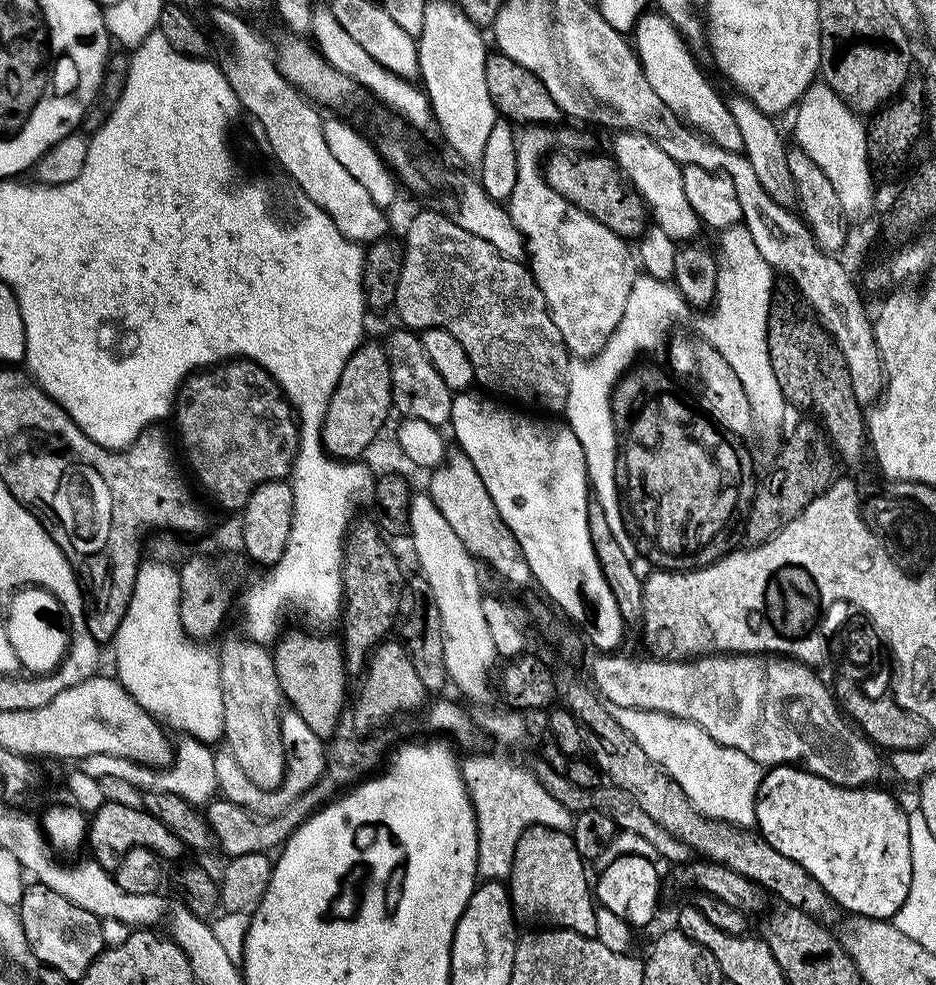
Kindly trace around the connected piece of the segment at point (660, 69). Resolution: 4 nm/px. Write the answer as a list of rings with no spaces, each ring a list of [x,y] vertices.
[[[648,10],[637,19],[634,29],[634,47],[640,60],[640,69],[646,74],[646,82],[654,86],[654,94],[674,110],[685,124],[702,133],[731,152],[743,152],[741,131],[730,114],[727,99],[716,93],[716,88],[704,77],[702,69],[696,65],[697,57],[688,48],[683,36],[675,26],[656,10]]]

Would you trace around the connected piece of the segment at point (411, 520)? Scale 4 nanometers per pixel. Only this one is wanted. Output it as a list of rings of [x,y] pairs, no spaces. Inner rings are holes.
[[[417,491],[411,502],[412,505],[408,511],[408,532],[410,537],[412,536],[412,548],[416,551],[416,560],[420,563],[419,575],[428,583],[428,590],[438,606],[442,626],[442,650],[446,654],[449,681],[453,685],[456,683],[456,688],[462,695],[469,696],[472,700],[484,700],[488,696],[488,679],[491,676],[493,679],[498,657],[494,650],[494,642],[490,638],[490,629],[486,626],[486,617],[482,615],[485,593],[480,592],[480,572],[476,569],[477,561],[463,545],[461,538],[455,534],[450,523],[443,518],[427,491]]]

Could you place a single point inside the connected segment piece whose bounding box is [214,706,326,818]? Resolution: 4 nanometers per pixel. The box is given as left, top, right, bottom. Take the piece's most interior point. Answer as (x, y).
(305, 752)

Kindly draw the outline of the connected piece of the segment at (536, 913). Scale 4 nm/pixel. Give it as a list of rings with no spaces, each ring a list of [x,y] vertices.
[[[534,825],[518,838],[518,846],[510,849],[512,873],[506,877],[508,896],[517,921],[545,929],[564,928],[583,936],[596,935],[597,901],[594,888],[584,869],[586,860],[580,856],[568,832],[550,826]]]

